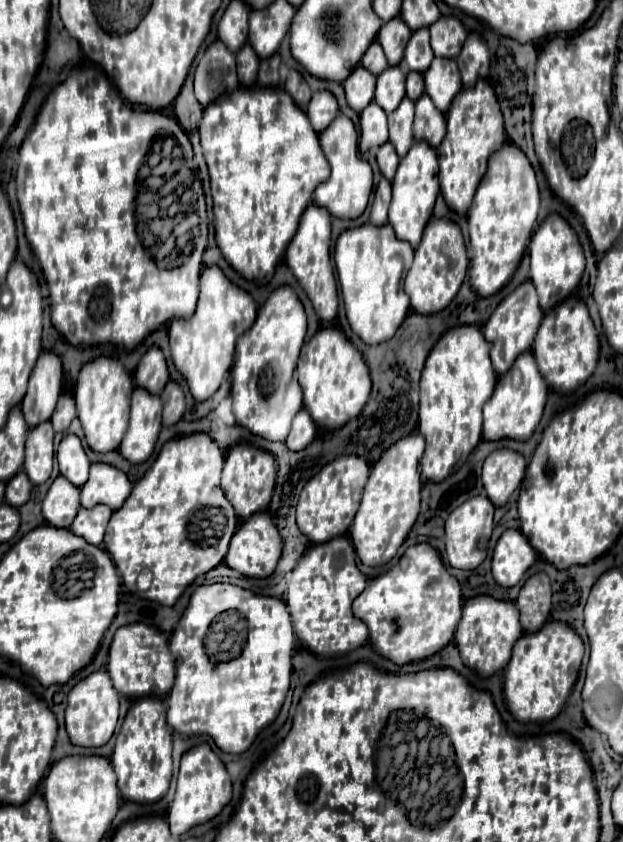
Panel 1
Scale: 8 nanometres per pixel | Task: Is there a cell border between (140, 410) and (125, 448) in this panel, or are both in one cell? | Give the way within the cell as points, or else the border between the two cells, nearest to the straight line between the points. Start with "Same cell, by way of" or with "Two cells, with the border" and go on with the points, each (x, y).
Same cell, by way of (136, 429)

